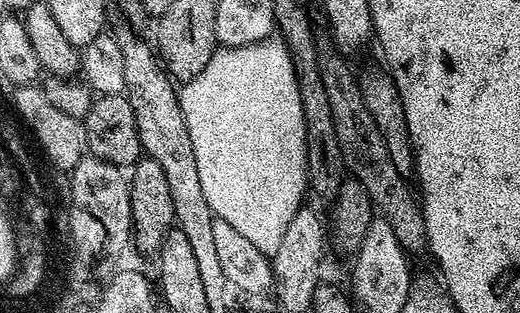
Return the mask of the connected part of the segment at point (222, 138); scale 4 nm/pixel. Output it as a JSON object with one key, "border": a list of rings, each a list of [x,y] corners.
{"border":[[[271,36],[252,44],[215,49],[212,60],[208,60],[208,65],[204,67],[204,72],[200,72],[200,76],[196,76],[191,82],[187,82],[181,87],[178,104],[187,124],[188,136],[192,140],[192,151],[195,153],[196,169],[200,172],[203,194],[208,208],[215,218],[222,218],[228,224],[232,224],[232,228],[236,228],[236,232],[240,232],[240,236],[246,237],[251,244],[262,251],[272,252],[276,248],[280,248],[280,240],[284,237],[288,223],[291,222],[292,216],[296,216],[296,212],[302,209],[304,205],[302,197],[307,197],[308,194],[304,108],[301,107],[297,72],[294,70],[292,56],[285,43],[280,37]]]}

